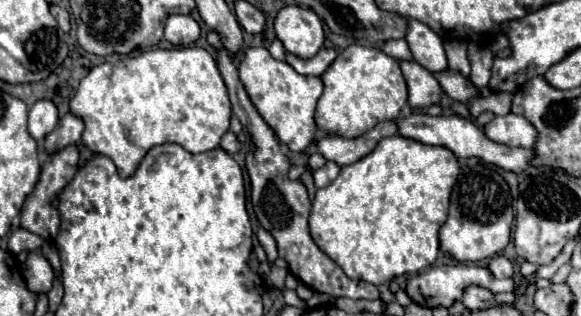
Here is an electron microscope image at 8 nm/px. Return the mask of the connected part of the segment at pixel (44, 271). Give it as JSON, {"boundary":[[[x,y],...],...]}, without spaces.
{"boundary":[[[30,253],[26,263],[24,263],[24,269],[22,269],[22,275],[24,275],[24,281],[28,285],[28,289],[32,293],[48,293],[52,289],[52,281],[54,281],[54,271],[50,267],[50,263],[42,257],[42,255],[36,255],[36,253]]]}

